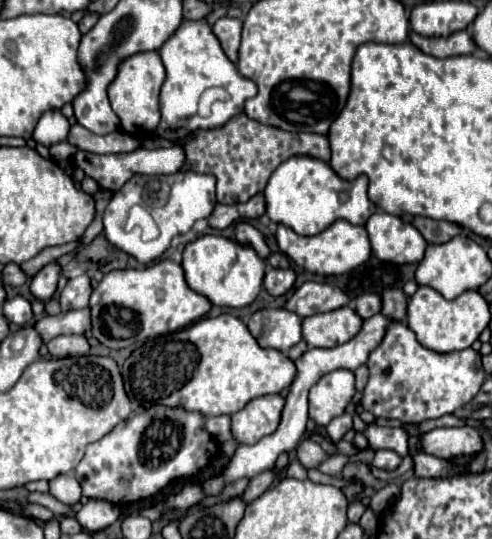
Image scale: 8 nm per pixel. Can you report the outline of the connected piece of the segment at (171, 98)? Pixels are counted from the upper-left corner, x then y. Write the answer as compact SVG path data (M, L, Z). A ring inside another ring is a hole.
M206 19L200 21L182 21L176 33L160 47L160 57L166 67L166 81L160 93L160 123L156 127L156 135L178 143L192 135L196 129L214 129L222 127L230 117L238 115L244 109L244 101L256 95L256 83L244 79L236 65L224 57L220 49L220 41L212 37L212 25ZM210 87L224 87L230 93L230 99L214 107L212 117L198 115L198 99Z

